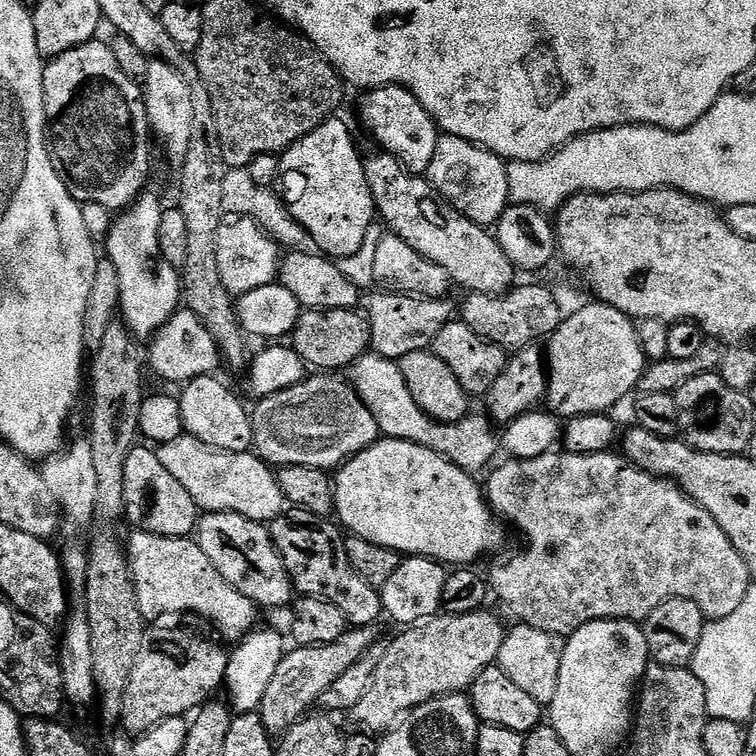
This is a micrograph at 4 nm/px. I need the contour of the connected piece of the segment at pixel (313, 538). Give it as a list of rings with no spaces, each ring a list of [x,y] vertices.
[[[289,507],[277,520],[271,521],[270,531],[293,589],[300,596],[313,596],[338,606],[346,614],[349,625],[358,628],[375,625],[380,620],[384,611],[381,593],[370,582],[358,578],[358,570],[346,558],[345,537],[340,536],[341,529],[331,519]]]

